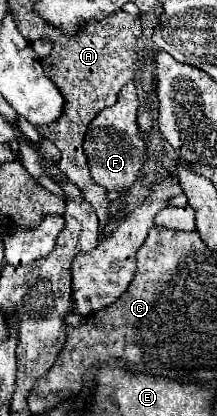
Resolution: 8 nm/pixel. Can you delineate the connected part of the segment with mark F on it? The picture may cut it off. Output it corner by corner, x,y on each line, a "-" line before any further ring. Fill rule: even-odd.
130,82
120,90
118,102
102,110
88,126
88,132
84,138
84,152
88,158
90,174
94,182
104,186
106,190
130,188
138,180
142,166
148,160
146,140
138,134
138,124
136,124
138,106
140,106
138,92
136,92
136,86

